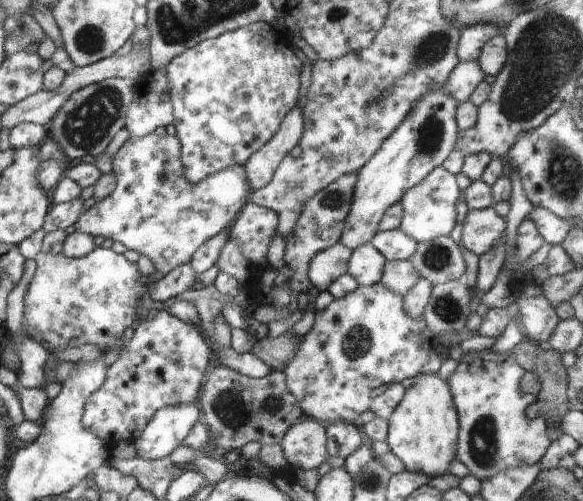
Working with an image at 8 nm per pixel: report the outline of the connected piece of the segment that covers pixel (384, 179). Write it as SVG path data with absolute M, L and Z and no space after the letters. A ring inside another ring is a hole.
M444 87L421 96L399 127L381 144L377 153L357 173L351 209L345 218L339 243L349 249L371 243L380 221L403 194L423 181L436 167L442 166L455 147L458 134L456 109L458 103Z

